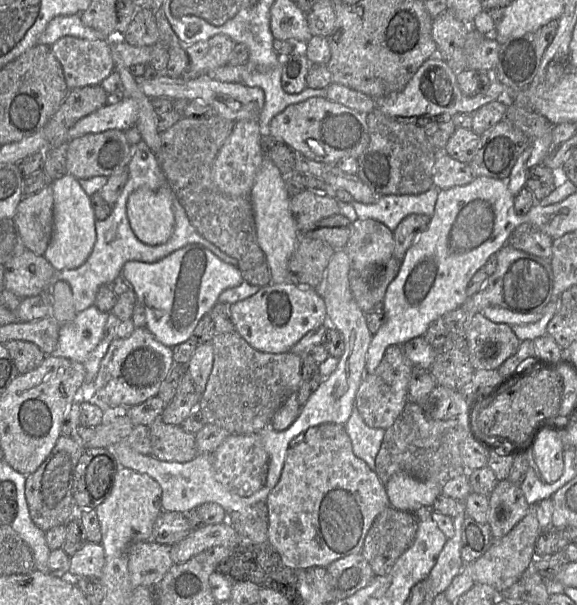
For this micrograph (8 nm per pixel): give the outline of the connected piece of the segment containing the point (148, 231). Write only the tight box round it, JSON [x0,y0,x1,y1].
[127,183,174,246]

